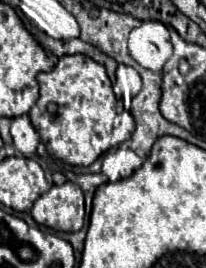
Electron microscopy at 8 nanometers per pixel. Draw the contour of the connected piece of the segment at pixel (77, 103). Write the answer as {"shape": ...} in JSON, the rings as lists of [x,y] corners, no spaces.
{"shape":[[[62,56],[50,72],[38,76],[38,84],[40,98],[28,116],[48,154],[56,156],[58,160],[72,166],[90,166],[104,152],[132,136],[134,118],[130,116],[129,110],[120,108],[118,104],[118,100],[127,99],[126,96],[122,96],[116,81],[112,92],[106,68],[94,62],[90,56]]]}

